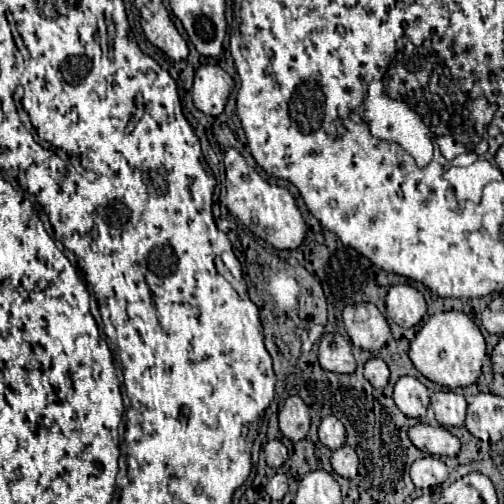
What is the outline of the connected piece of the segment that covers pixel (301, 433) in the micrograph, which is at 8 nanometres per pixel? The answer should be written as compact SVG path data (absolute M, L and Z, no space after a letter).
M288 396L278 414L278 424L288 440L302 440L310 430L308 406L300 396Z

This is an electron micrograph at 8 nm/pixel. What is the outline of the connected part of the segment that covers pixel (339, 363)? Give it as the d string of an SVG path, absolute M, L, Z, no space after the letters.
M324 334L318 344L318 360L324 370L350 374L356 368L356 360L350 342L340 334Z

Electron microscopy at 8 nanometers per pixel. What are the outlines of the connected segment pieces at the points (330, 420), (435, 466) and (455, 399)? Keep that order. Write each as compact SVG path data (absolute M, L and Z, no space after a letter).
M326 416L322 418L320 426L318 426L318 438L324 446L328 446L330 450L336 450L344 444L346 432L344 432L344 424L340 424L340 420L336 416Z
M428 454L420 460L414 460L410 466L410 478L416 488L430 488L448 478L448 466L440 458Z
M452 390L434 392L430 398L430 406L442 426L464 426L466 400L462 394L456 394Z

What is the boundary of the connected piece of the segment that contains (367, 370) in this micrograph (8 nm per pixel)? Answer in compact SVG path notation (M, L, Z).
M370 358L364 366L364 378L374 386L374 388L384 388L388 384L388 366L382 358Z

